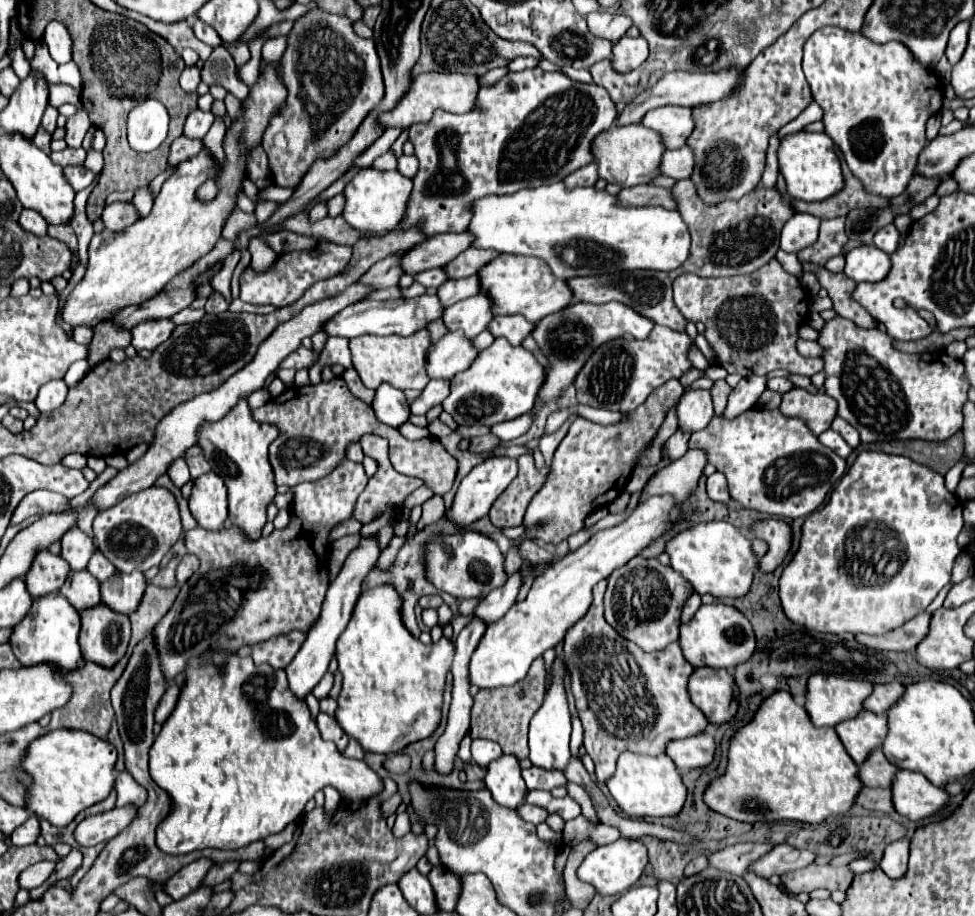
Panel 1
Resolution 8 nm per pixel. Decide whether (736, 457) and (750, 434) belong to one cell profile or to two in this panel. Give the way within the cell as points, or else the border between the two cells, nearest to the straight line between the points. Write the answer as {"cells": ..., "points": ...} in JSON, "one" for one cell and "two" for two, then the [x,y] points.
{"cells":"one","points":[[729,448]]}

